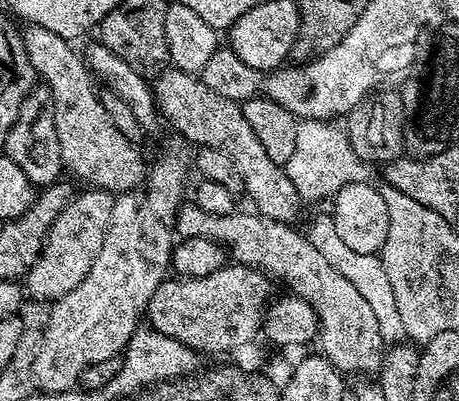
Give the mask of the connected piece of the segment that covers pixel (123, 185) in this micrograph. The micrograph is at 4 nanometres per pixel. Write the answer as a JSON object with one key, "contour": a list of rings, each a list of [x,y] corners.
{"contour":[[[25,24],[21,33],[25,44],[27,58],[31,62],[34,73],[43,79],[44,87],[49,89],[49,99],[53,101],[53,113],[55,114],[55,134],[59,134],[59,150],[61,151],[61,163],[64,171],[74,176],[74,181],[82,180],[82,185],[93,190],[120,194],[132,192],[144,181],[147,175],[147,160],[141,157],[141,152],[135,146],[134,141],[123,138],[107,110],[103,106],[95,77],[85,65],[84,55],[73,49],[74,45],[65,40],[59,34],[43,30],[38,24]]]}

